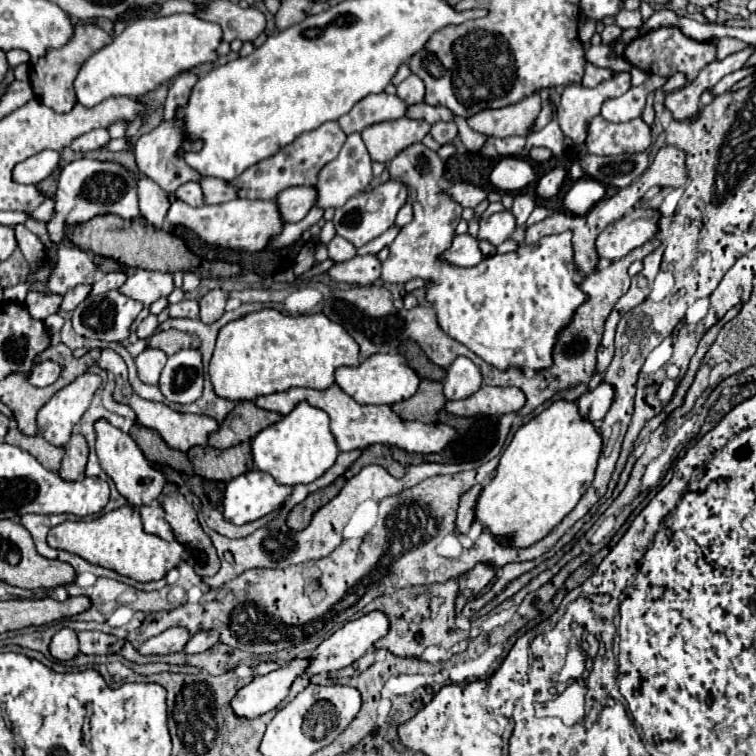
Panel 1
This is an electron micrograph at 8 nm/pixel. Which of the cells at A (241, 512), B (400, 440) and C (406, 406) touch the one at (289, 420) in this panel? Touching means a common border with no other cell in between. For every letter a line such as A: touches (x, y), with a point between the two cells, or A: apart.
A: touches (273, 478)
B: touches (324, 412)
C: apart

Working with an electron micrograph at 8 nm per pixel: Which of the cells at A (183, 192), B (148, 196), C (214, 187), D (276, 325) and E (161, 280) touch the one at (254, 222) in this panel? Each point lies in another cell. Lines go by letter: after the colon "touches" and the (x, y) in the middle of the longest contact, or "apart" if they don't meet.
A: touches (187, 202)
B: touches (168, 209)
C: touches (221, 202)
D: apart
E: apart

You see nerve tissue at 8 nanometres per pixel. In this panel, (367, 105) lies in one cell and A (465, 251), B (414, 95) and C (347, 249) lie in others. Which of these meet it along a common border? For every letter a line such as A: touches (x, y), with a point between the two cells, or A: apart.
A: apart
B: touches (401, 100)
C: apart

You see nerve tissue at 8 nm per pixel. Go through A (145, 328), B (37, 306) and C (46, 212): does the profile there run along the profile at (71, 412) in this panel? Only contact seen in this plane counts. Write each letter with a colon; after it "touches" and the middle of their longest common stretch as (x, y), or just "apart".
A: apart
B: apart
C: apart

